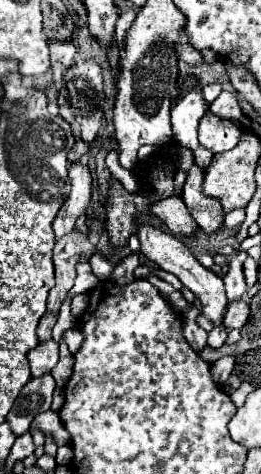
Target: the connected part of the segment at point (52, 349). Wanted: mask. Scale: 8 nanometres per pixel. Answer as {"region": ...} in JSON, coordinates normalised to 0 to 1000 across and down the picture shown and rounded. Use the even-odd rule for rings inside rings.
{"region":[[[203,715],[165,719],[134,736],[119,736],[103,753],[111,753],[111,770],[119,770],[119,791],[157,795],[157,791],[188,787],[218,770],[226,728]]]}

